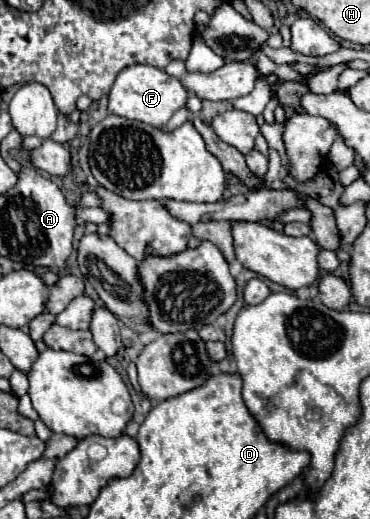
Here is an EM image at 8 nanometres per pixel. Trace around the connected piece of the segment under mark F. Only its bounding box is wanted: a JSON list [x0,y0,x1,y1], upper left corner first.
[108,64,188,128]

